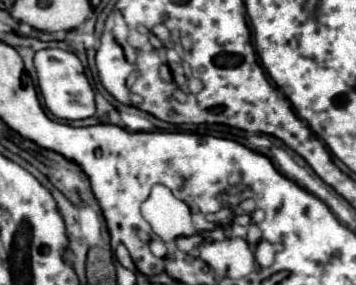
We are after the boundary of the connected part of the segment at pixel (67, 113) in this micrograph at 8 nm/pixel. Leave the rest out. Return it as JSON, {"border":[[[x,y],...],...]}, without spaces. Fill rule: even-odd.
{"border":[[[42,49],[34,55],[34,67],[38,73],[38,85],[40,85],[44,103],[54,117],[66,119],[66,121],[76,121],[76,119],[86,119],[86,117],[94,115],[94,111],[96,111],[94,91],[84,75],[84,67],[82,67],[80,59],[72,51]]]}

